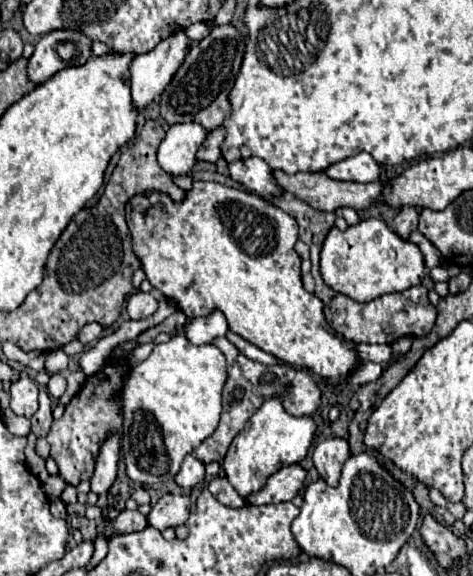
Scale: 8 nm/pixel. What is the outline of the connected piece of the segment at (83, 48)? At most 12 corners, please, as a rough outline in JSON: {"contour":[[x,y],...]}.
{"contour":[[81,30],[45,34],[29,58],[29,78],[47,82],[83,66],[93,40]]}

